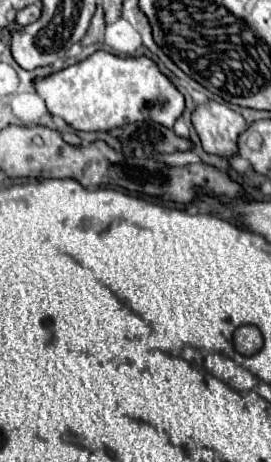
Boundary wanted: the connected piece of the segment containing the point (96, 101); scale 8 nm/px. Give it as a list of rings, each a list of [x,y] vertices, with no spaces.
[[[95,51],[81,63],[75,63],[59,73],[53,73],[47,79],[37,79],[35,85],[37,93],[45,99],[49,113],[65,119],[65,123],[69,123],[75,131],[111,131],[139,121],[155,121],[165,127],[173,127],[185,111],[185,97],[179,93],[173,81],[161,73],[159,65],[145,55],[119,57],[107,51]]]

